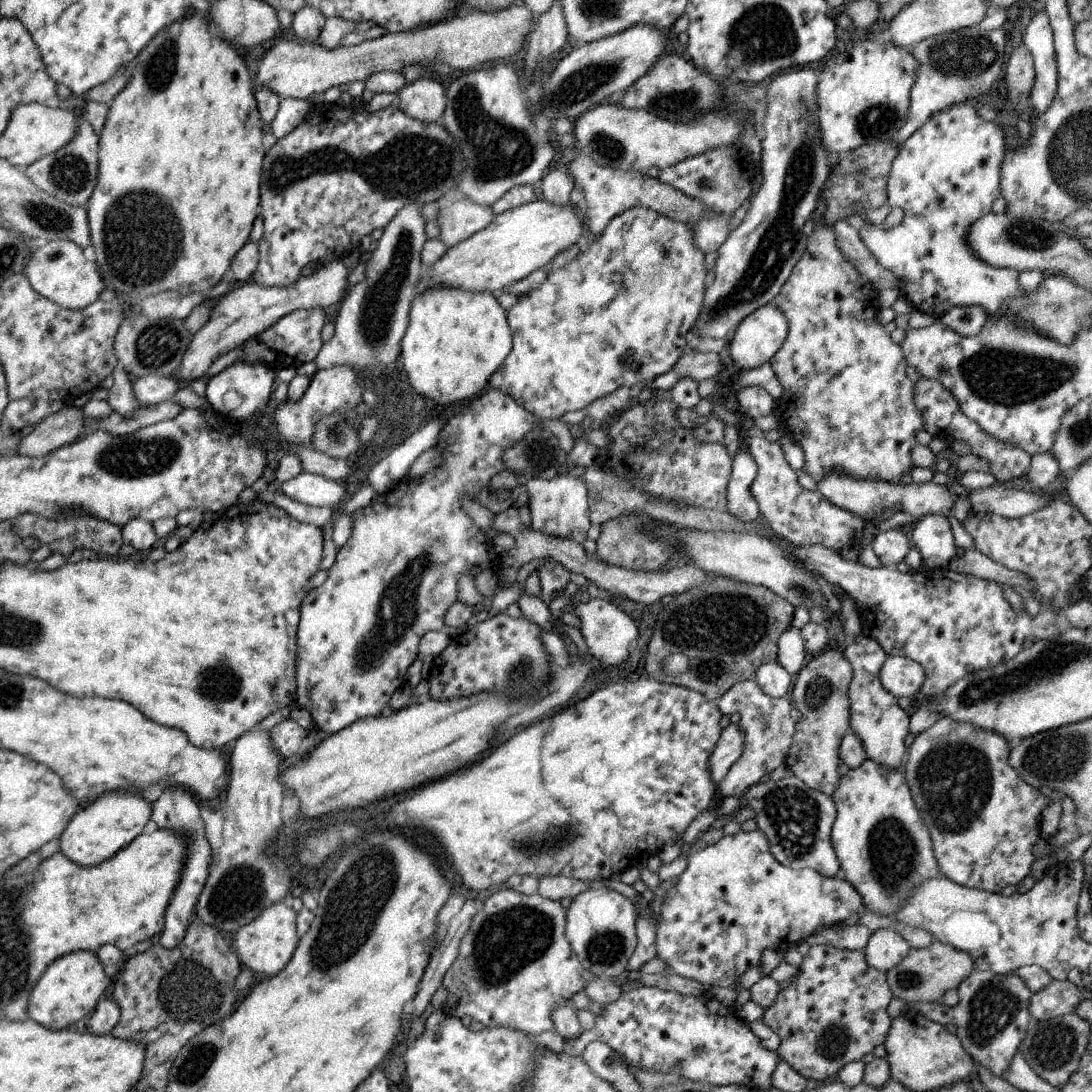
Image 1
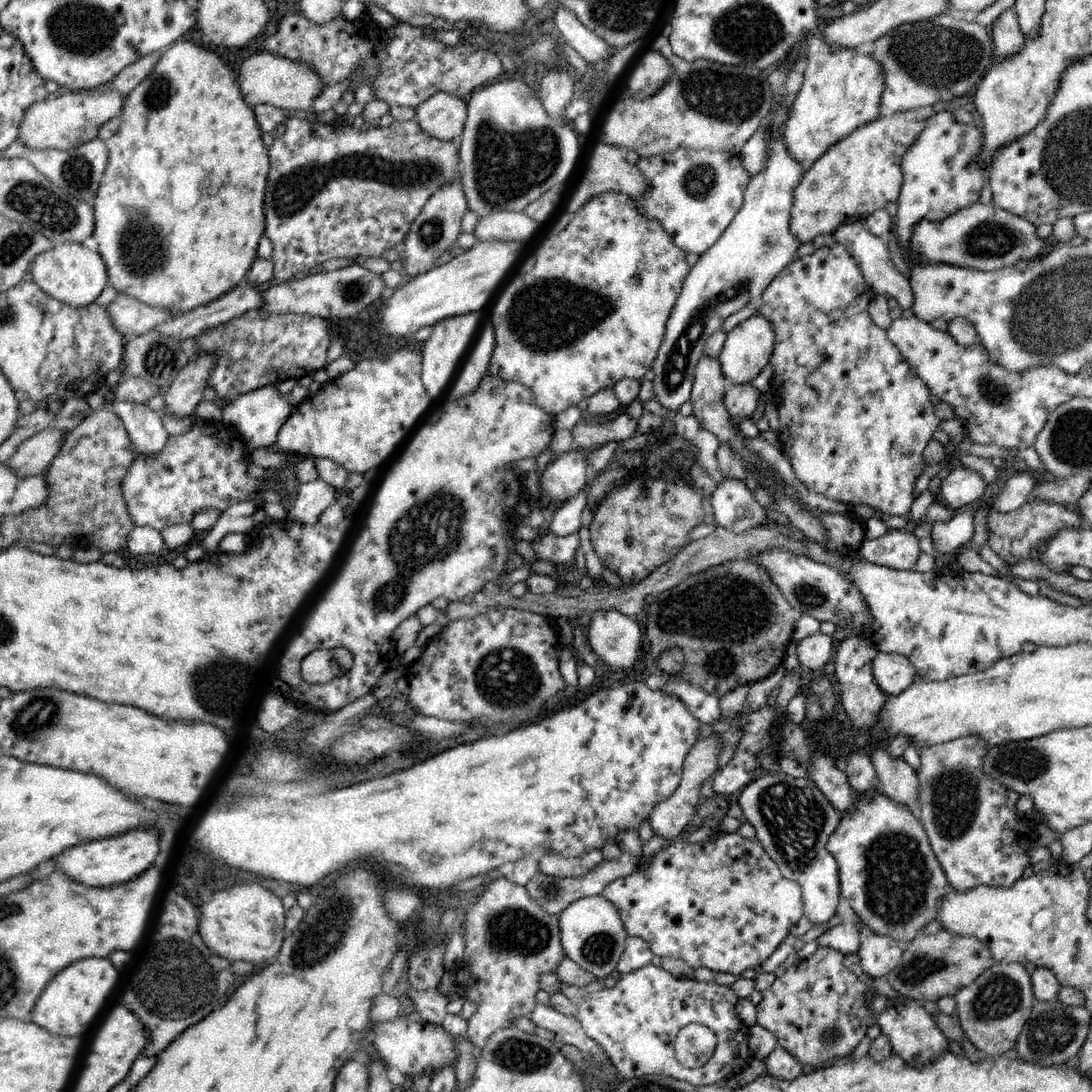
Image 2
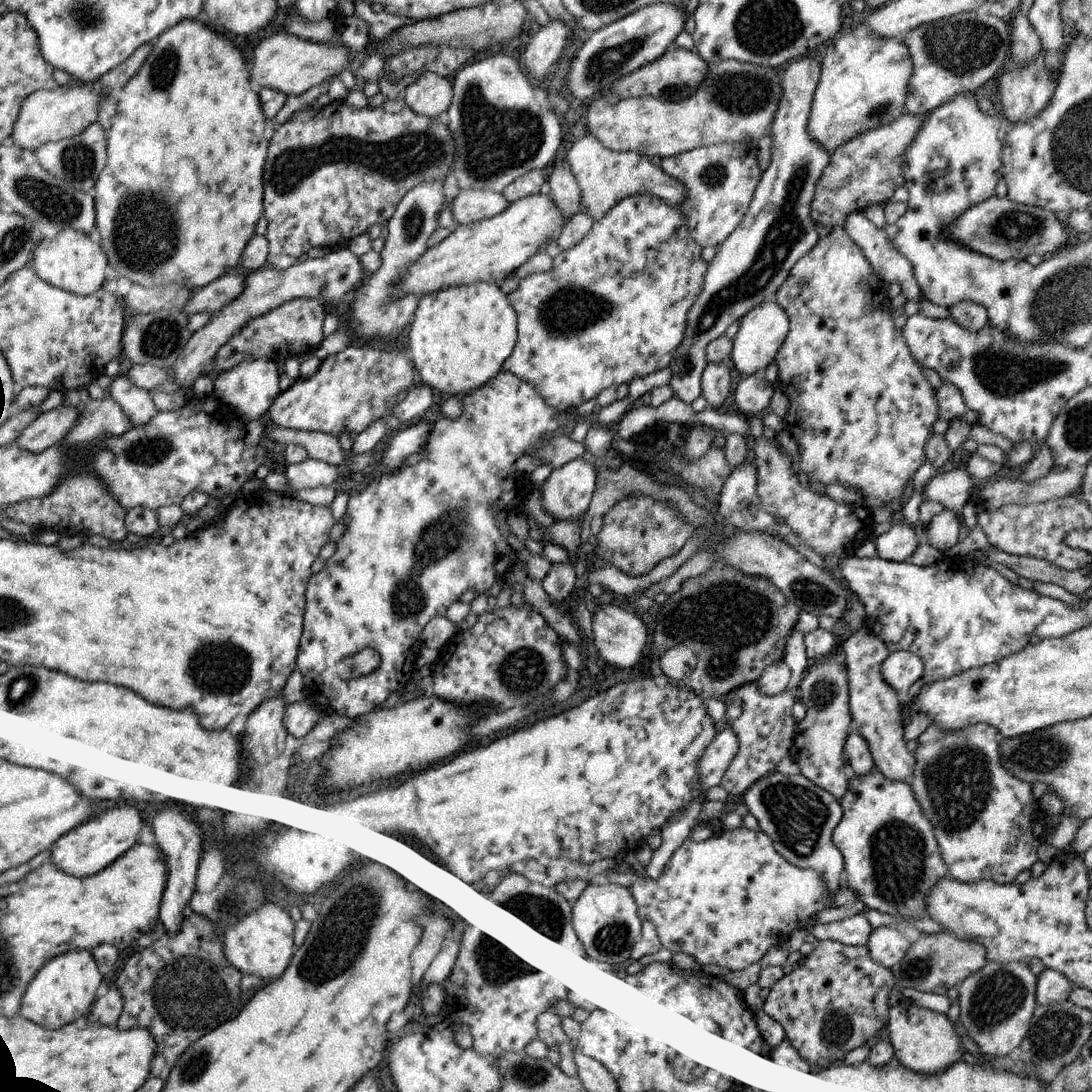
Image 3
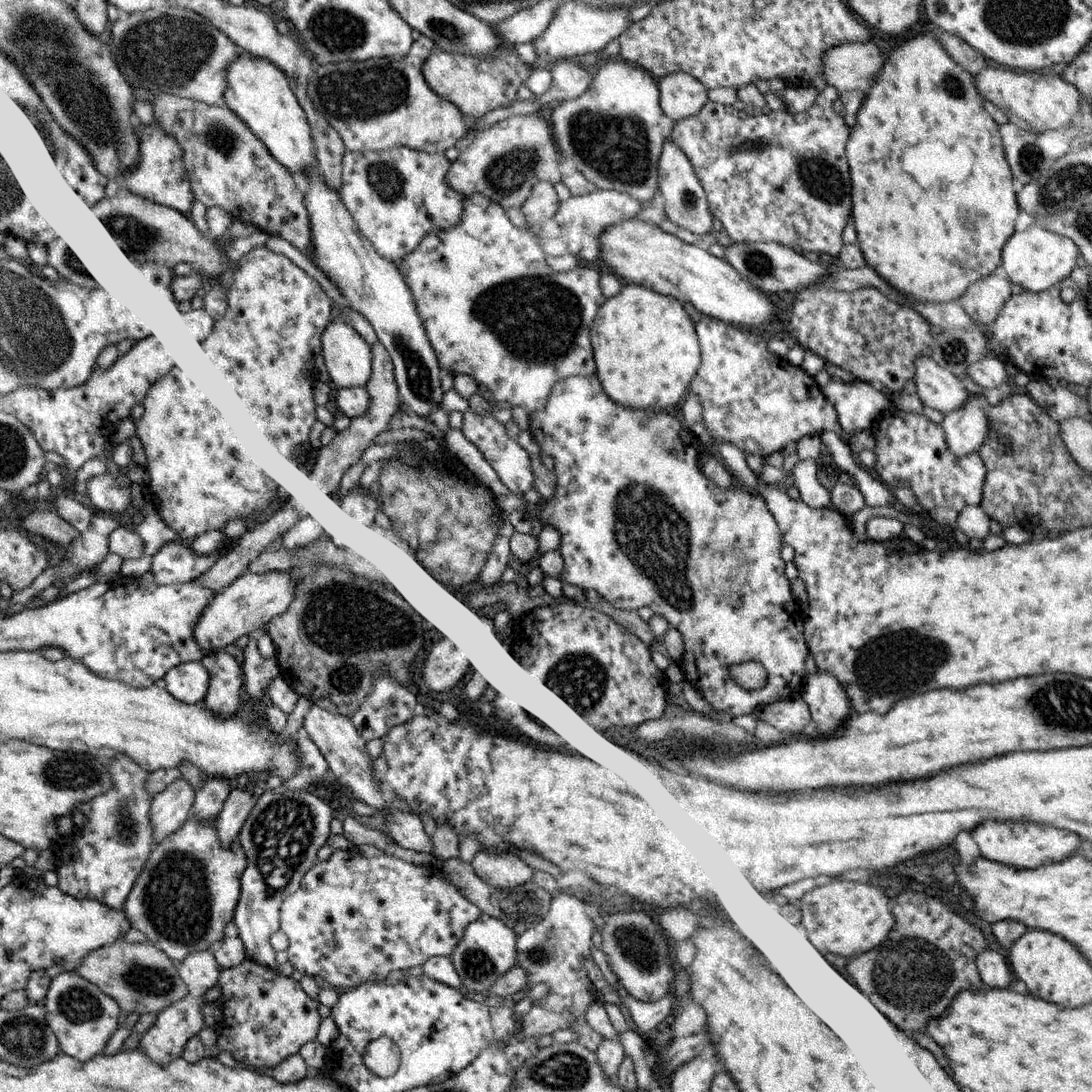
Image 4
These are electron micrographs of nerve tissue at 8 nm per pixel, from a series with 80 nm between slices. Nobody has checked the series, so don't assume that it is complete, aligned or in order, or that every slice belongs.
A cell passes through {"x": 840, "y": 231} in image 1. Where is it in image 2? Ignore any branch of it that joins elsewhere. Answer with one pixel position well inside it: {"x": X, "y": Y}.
{"x": 877, "y": 271}

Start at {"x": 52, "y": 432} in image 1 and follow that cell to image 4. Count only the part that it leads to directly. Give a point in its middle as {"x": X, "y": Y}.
{"x": 1085, "y": 444}

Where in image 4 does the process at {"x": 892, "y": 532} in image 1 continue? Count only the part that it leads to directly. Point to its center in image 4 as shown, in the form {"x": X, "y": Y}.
{"x": 175, "y": 563}

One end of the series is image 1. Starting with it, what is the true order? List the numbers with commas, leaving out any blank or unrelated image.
1, 3, 2, 4

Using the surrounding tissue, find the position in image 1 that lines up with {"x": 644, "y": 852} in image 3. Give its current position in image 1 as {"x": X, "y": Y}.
{"x": 640, "y": 860}

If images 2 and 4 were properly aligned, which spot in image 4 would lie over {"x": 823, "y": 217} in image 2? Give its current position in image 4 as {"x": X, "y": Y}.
{"x": 269, "y": 213}

